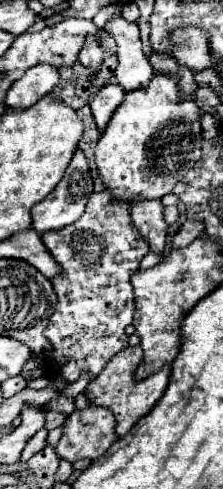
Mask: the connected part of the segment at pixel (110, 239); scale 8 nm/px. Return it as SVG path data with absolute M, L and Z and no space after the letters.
M106 189L92 195L84 215L76 223L64 227L64 231L50 231L48 235L42 235L42 241L60 265L60 275L52 279L54 291L58 295L58 305L52 317L48 319L48 327L44 329L44 337L54 349L52 359L58 365L52 367L52 373L60 373L66 383L78 381L82 373L88 373L90 379L96 379L96 375L102 373L106 363L116 353L128 347L126 327L134 319L134 291L130 277L134 271L138 271L142 257L150 251L150 245L148 241L144 241L144 237L136 231L132 223L130 201L114 199L112 193L108 193Z

